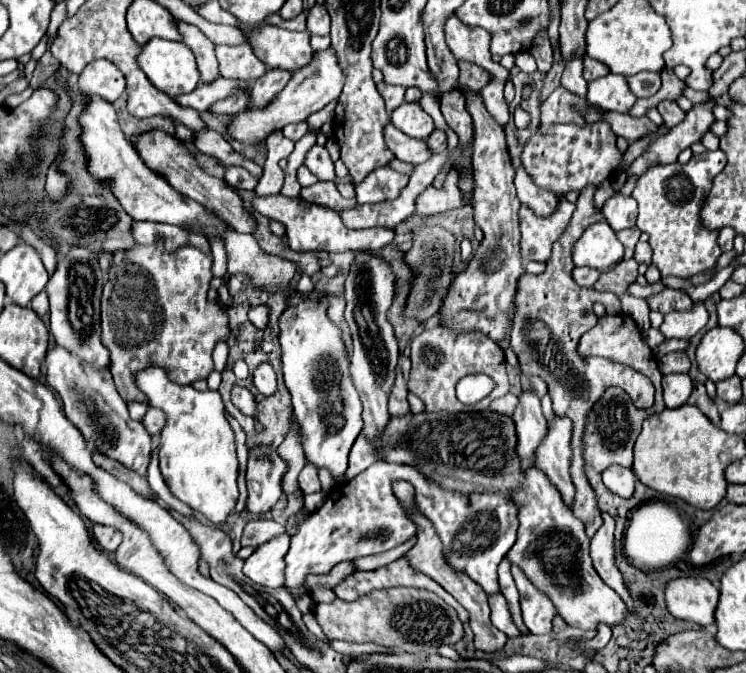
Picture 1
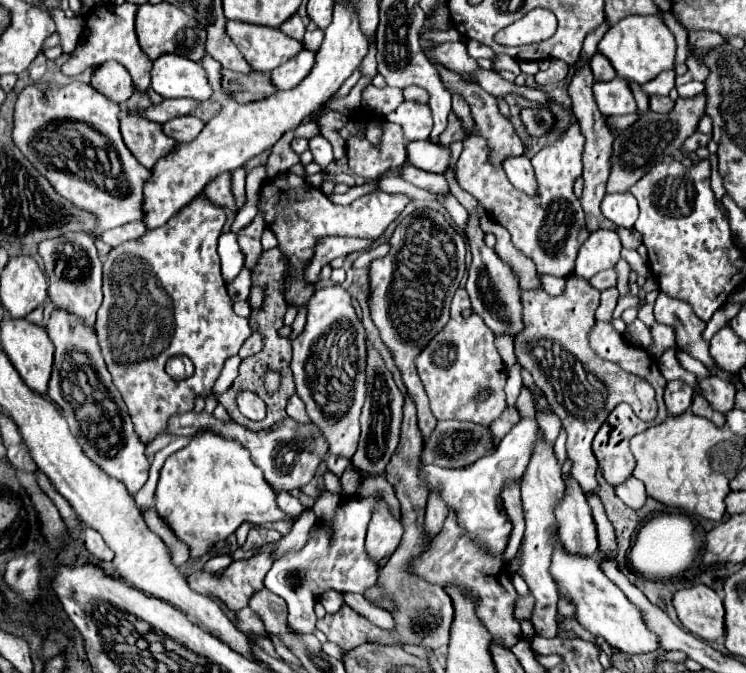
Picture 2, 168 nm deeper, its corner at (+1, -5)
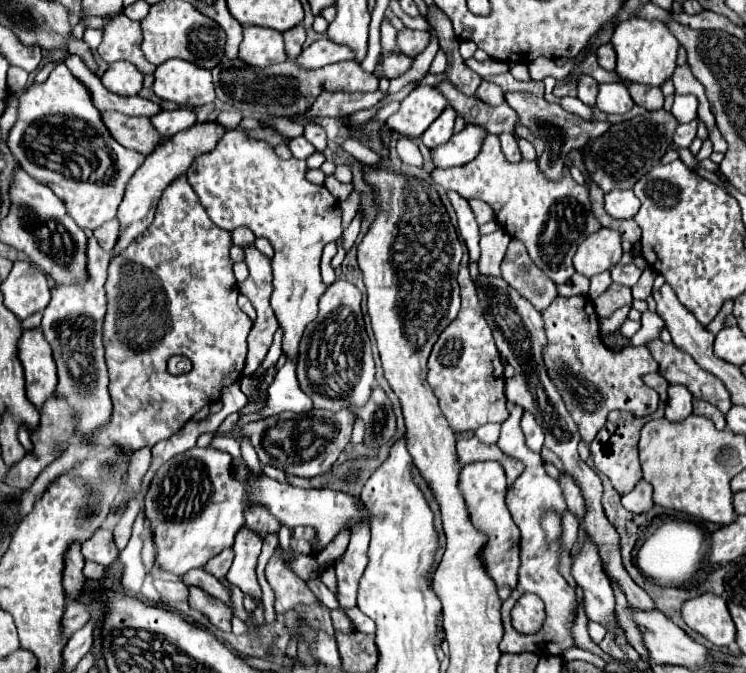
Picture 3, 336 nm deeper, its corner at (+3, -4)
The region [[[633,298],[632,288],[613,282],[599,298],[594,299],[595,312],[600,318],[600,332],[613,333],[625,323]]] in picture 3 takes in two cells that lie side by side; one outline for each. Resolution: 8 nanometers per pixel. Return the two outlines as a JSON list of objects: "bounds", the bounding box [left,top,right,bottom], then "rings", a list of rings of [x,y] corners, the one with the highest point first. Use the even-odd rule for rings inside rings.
[{"bounds":[594,283,633,318],"rings":[[[612,283],[599,298],[594,299],[595,312],[599,318],[609,317],[616,309],[633,302],[632,288],[619,283]]]},{"bounds":[600,305,632,333],"rings":[[[627,305],[616,309],[609,317],[600,318],[600,332],[613,333],[617,331],[617,329],[625,323],[625,319],[628,319],[627,317],[630,309],[632,309],[631,306]]]}]

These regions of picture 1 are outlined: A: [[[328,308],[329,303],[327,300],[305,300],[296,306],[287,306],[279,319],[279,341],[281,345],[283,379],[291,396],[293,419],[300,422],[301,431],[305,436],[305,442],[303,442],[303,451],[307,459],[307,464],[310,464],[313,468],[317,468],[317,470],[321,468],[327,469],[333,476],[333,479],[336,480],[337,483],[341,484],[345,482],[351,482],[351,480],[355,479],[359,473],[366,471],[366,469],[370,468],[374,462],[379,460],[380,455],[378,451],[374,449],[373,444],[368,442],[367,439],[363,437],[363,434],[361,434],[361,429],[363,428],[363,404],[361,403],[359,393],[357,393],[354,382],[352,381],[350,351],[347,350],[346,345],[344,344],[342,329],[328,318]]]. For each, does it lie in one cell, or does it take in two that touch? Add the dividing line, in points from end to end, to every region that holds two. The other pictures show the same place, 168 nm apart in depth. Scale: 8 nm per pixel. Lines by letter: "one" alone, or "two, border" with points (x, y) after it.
A: two, border (361, 434), (350, 447), (347, 467), (337, 482)

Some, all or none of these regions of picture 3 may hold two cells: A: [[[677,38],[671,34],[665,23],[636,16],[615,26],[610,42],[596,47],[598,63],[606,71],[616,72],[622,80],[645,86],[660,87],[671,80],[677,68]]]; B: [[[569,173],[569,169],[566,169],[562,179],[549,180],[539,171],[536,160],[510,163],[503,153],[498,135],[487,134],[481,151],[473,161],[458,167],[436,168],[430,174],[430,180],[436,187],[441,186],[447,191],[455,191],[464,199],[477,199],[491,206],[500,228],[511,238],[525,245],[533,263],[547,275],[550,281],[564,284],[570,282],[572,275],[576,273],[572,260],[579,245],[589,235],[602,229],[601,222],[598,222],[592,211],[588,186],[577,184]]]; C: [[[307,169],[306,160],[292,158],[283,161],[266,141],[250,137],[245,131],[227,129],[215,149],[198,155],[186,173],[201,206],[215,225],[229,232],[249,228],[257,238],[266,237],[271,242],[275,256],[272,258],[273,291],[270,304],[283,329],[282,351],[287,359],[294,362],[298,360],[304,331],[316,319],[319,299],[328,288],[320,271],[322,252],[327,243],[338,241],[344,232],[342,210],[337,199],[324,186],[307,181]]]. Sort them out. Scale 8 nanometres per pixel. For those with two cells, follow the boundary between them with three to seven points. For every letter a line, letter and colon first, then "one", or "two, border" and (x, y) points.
A: two, border (610, 41), (616, 55), (615, 71)
B: one
C: one

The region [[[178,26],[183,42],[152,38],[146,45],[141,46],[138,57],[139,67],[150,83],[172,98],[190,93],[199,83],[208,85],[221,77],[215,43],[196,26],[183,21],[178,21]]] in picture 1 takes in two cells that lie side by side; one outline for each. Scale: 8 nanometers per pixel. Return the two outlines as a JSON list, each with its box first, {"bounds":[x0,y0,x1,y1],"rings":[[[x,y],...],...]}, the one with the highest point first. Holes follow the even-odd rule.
[{"bounds":[178,21,221,85],"rings":[[[178,21],[183,43],[189,47],[196,58],[201,76],[201,84],[208,85],[221,77],[215,43],[198,27]]]},{"bounds":[138,38,201,98],"rings":[[[152,38],[146,45],[141,46],[138,63],[142,72],[150,80],[150,83],[156,89],[172,98],[177,97],[177,95],[190,93],[201,82],[196,58],[192,51],[189,50],[189,47],[183,42]]]}]

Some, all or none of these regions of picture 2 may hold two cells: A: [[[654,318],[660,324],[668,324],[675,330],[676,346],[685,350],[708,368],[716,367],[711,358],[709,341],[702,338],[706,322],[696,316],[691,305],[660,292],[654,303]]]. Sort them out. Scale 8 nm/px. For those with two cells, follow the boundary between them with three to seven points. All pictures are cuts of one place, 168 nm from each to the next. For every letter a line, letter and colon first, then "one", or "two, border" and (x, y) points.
A: one

